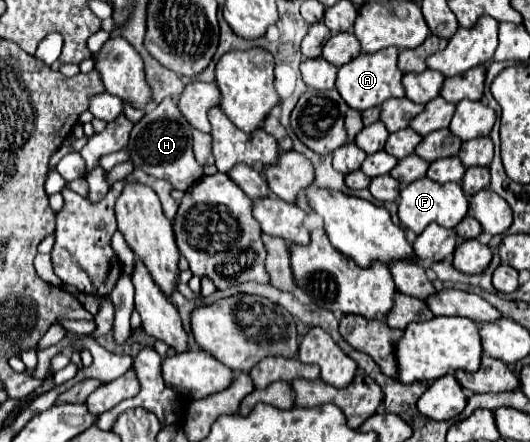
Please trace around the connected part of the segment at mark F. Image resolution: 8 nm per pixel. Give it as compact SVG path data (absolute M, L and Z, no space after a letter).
M429 177L417 179L401 189L401 201L399 201L399 219L405 229L411 229L415 235L419 235L429 223L437 223L441 227L453 229L465 215L467 215L467 197L459 183L447 183L439 185L431 181Z

